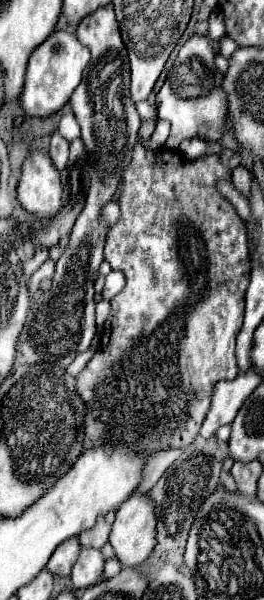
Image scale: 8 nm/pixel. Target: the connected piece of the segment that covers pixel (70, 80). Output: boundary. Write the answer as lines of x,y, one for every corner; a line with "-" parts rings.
56,30
52,36
42,42
28,60
28,70
24,78
24,90
20,94
20,106
28,116
46,118
54,112
58,112
72,96
74,88
80,84
84,68
90,62
90,50
82,44
78,44
74,34

